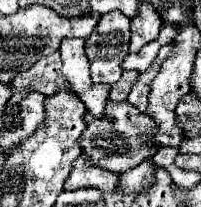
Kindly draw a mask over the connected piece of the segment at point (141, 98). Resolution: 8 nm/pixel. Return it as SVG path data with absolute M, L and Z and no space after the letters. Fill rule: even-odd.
M167 44L167 46L163 46L161 50L159 50L159 54L157 54L157 58L153 60L153 64L145 70L145 72L141 72L139 74L139 78L137 78L137 82L133 84L133 88L131 88L131 92L129 92L129 104L133 104L135 108L139 108L141 112L145 112L147 110L147 96L149 96L149 84L151 84L151 80L157 76L157 72L159 72L159 68L161 68L161 64L163 64L163 60L169 56L169 52L171 52L171 44Z

